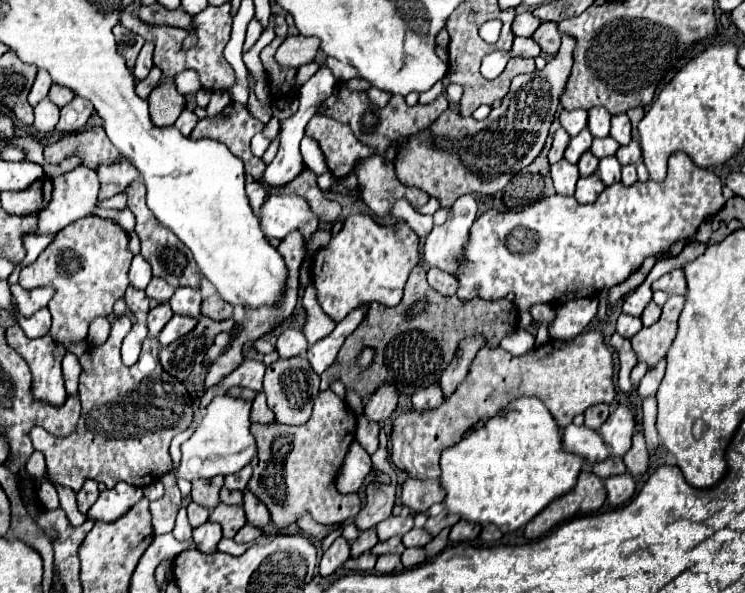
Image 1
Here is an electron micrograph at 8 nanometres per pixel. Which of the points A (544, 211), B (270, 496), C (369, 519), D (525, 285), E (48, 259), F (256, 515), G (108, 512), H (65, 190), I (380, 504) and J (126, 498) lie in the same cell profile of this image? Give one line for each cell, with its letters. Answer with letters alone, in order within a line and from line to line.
A D
B
C I
E
F
G J
H

